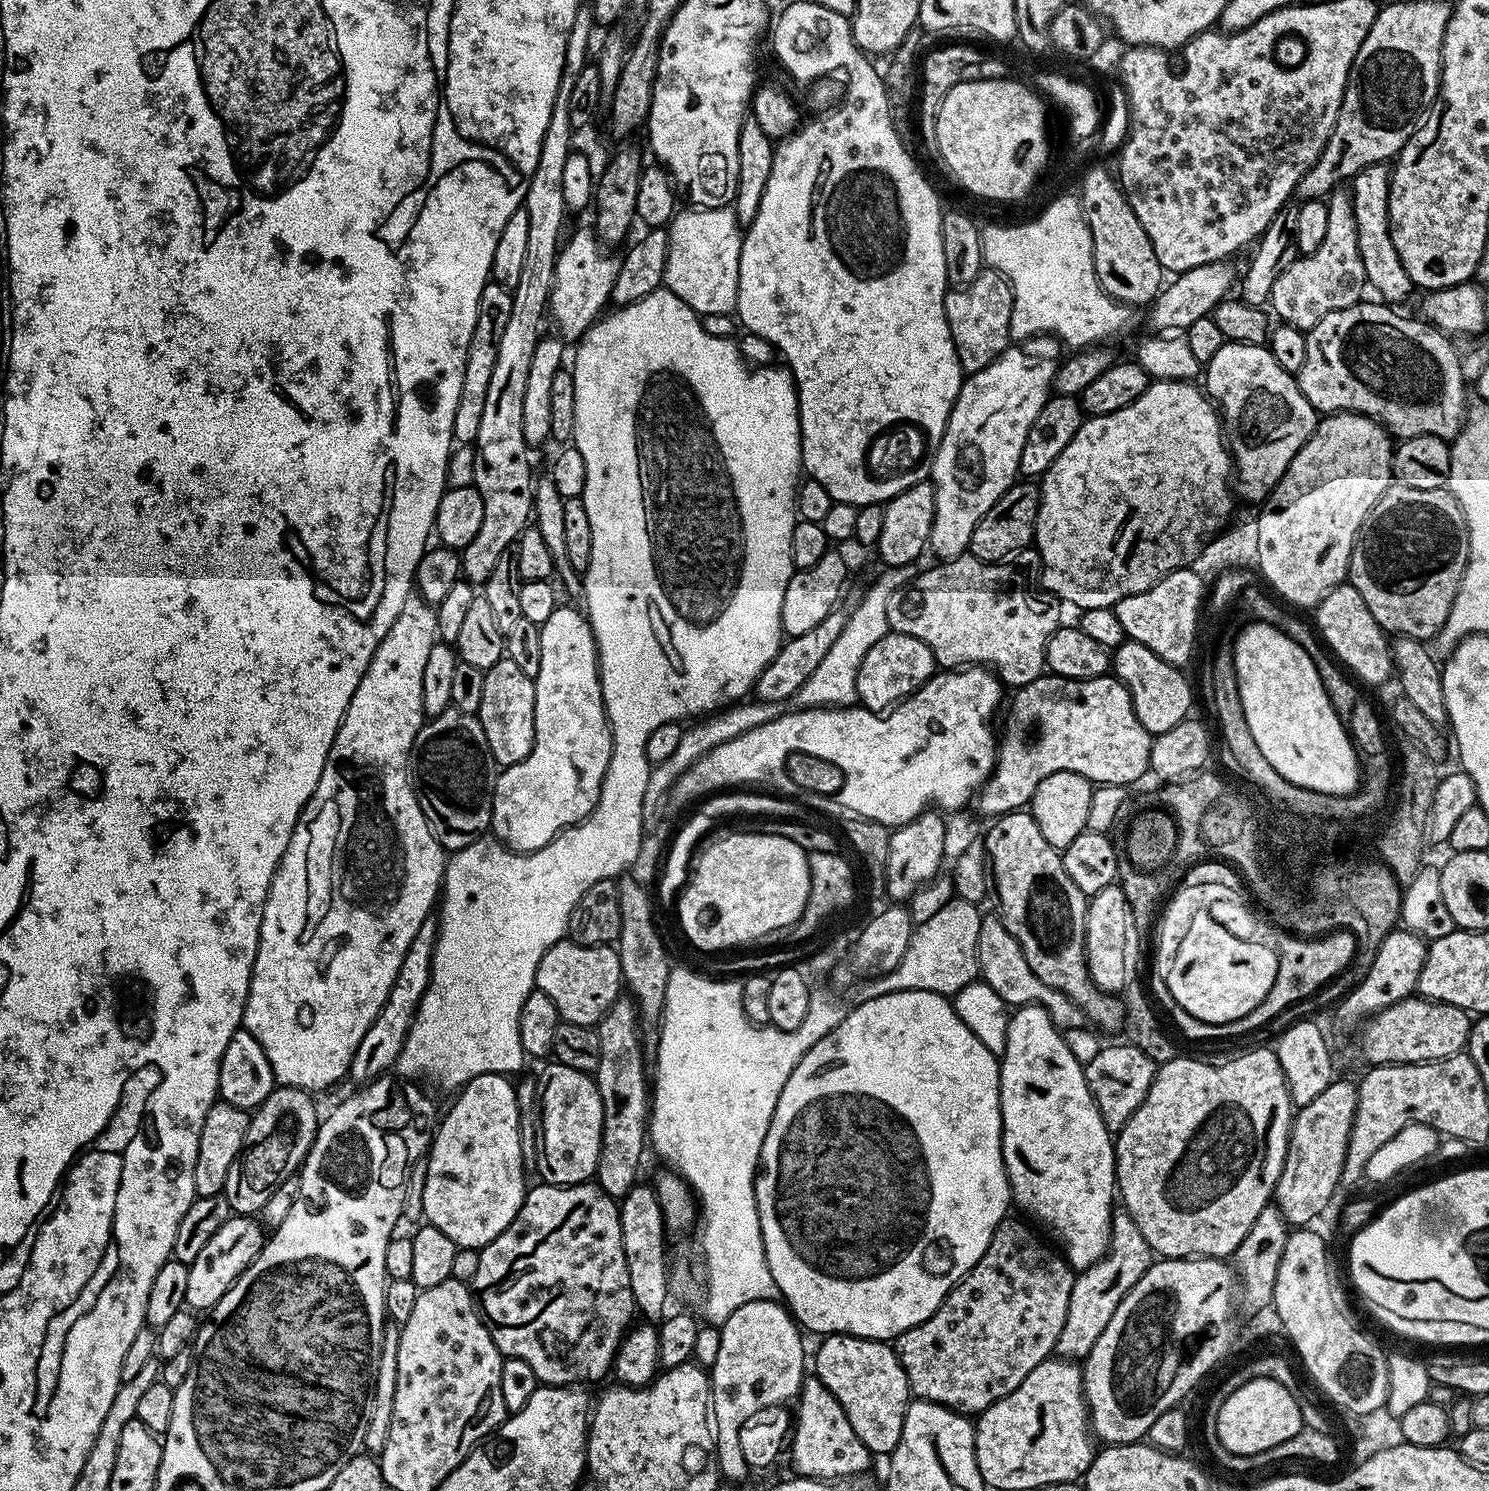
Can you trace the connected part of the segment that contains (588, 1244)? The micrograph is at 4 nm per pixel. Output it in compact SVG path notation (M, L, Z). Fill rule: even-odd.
M595 1182L583 1184L546 1184L537 1183L537 1188L529 1187L524 1194L524 1201L518 1214L495 1236L489 1244L479 1249L478 1270L470 1281L472 1300L483 1320L494 1346L506 1358L521 1360L534 1370L537 1381L544 1386L588 1386L591 1380L600 1380L613 1371L616 1362L616 1351L633 1323L632 1316L636 1312L634 1294L630 1290L630 1274L626 1270L626 1254L622 1250L622 1226L620 1225L620 1205L613 1197L606 1195Z

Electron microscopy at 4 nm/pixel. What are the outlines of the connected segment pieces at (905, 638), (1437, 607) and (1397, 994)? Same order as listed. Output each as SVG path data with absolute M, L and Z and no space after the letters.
M890 630L878 638L874 646L870 646L866 658L862 658L862 666L858 666L856 699L871 712L887 713L901 700L918 691L937 668L934 654L930 654L930 646L926 646L926 642L918 642L918 638L910 634L898 634Z
M1393 482L1356 536L1348 580L1385 633L1428 642L1444 629L1467 565L1468 525L1447 487L1414 490Z
M1404 926L1397 927L1390 934L1386 934L1384 941L1371 953L1372 961L1369 962L1360 985L1337 1006L1337 1026L1355 1029L1381 1012L1383 1008L1397 1004L1399 1000L1407 1000L1417 991L1427 953L1428 944L1425 938Z

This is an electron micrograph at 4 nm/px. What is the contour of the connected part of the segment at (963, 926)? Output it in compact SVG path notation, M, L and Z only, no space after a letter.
M953 898L922 925L913 927L906 954L902 954L902 962L898 962L894 970L885 972L883 976L857 983L851 989L853 1001L865 1004L891 992L910 990L937 992L940 996L952 998L955 997L955 992L963 993L968 985L977 983L981 973L976 951L982 917L982 912L978 909L980 908L975 903Z

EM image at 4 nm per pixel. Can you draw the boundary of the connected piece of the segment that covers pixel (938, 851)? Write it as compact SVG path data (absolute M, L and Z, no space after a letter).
M929 810L921 814L916 820L909 824L902 824L891 833L889 838L888 862L884 868L885 886L887 888L887 899L892 902L908 902L920 888L928 885L936 879L941 871L940 863L945 863L943 854L943 834L945 817L939 811Z

